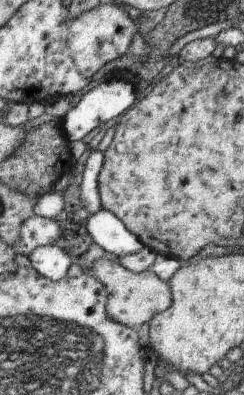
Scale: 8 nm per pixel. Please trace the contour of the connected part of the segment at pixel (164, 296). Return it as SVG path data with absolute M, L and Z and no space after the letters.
M105 257L96 260L90 272L98 277L110 291L111 298L108 305L110 316L137 330L140 326L144 326L144 322L150 324L156 316L174 305L175 294L171 282L161 279L160 275L151 268L145 272L136 273L126 269L119 261L116 262L110 257Z

